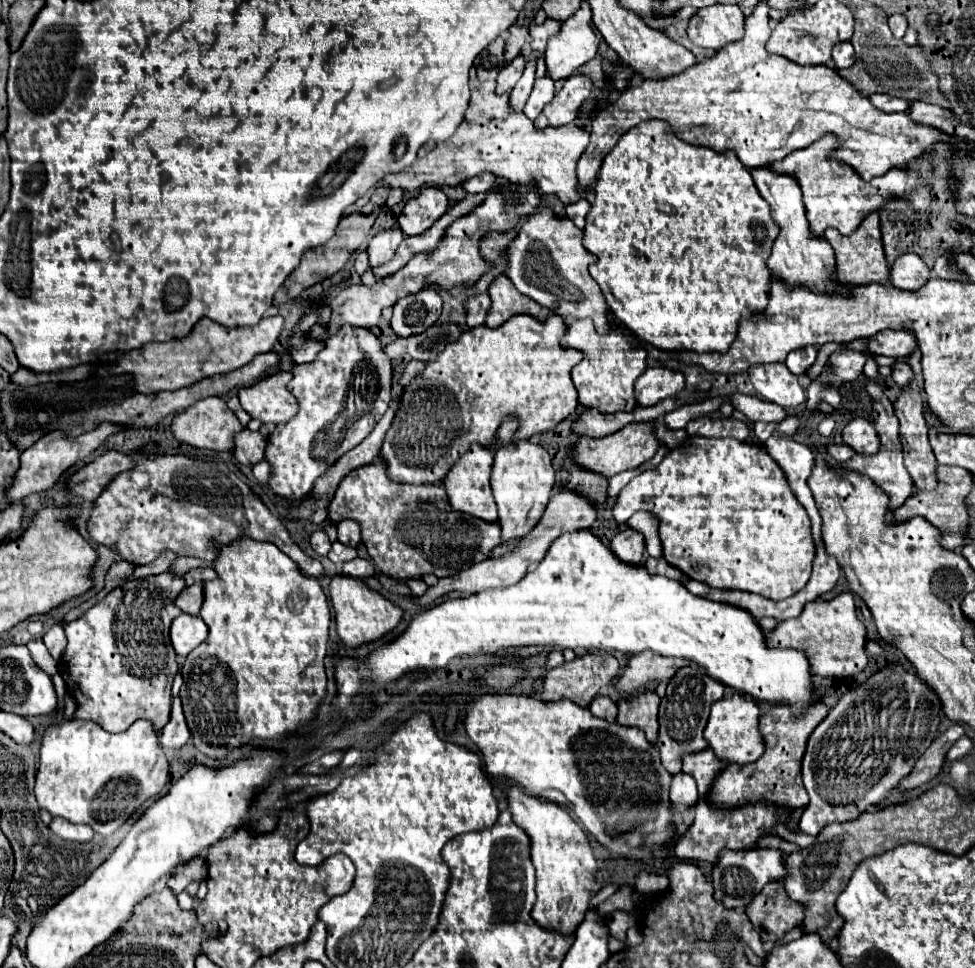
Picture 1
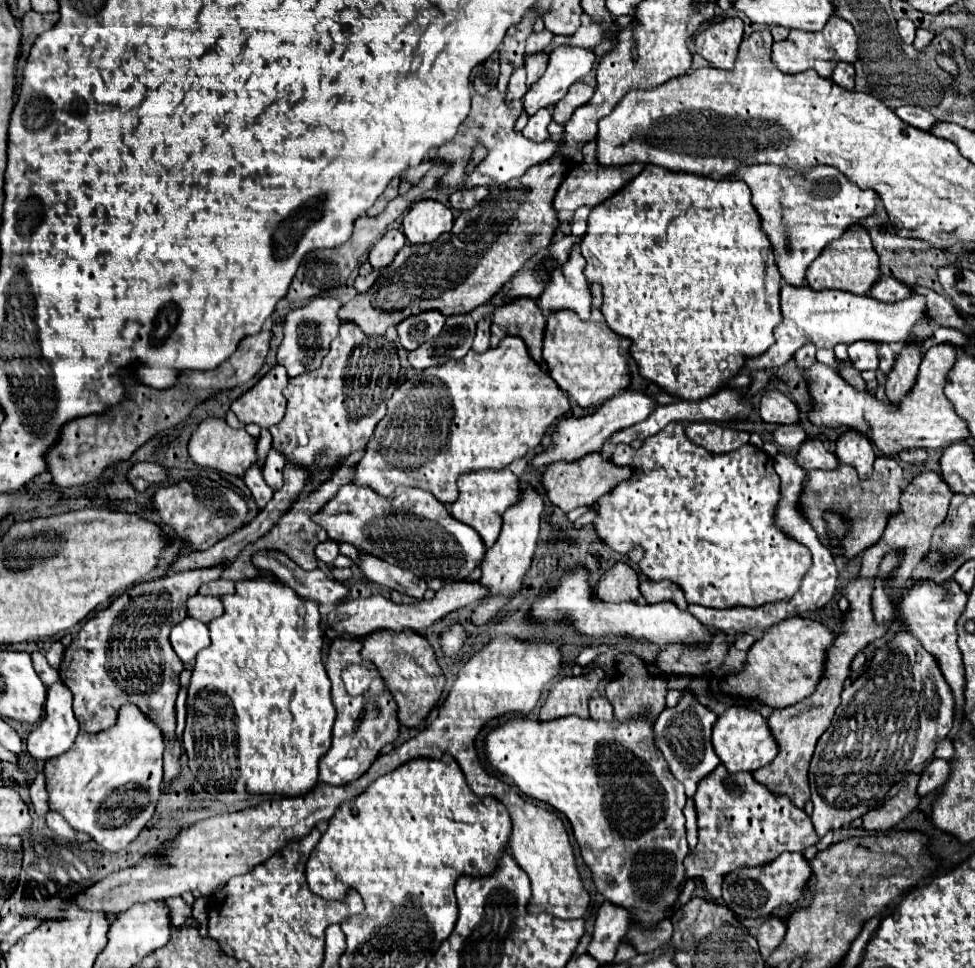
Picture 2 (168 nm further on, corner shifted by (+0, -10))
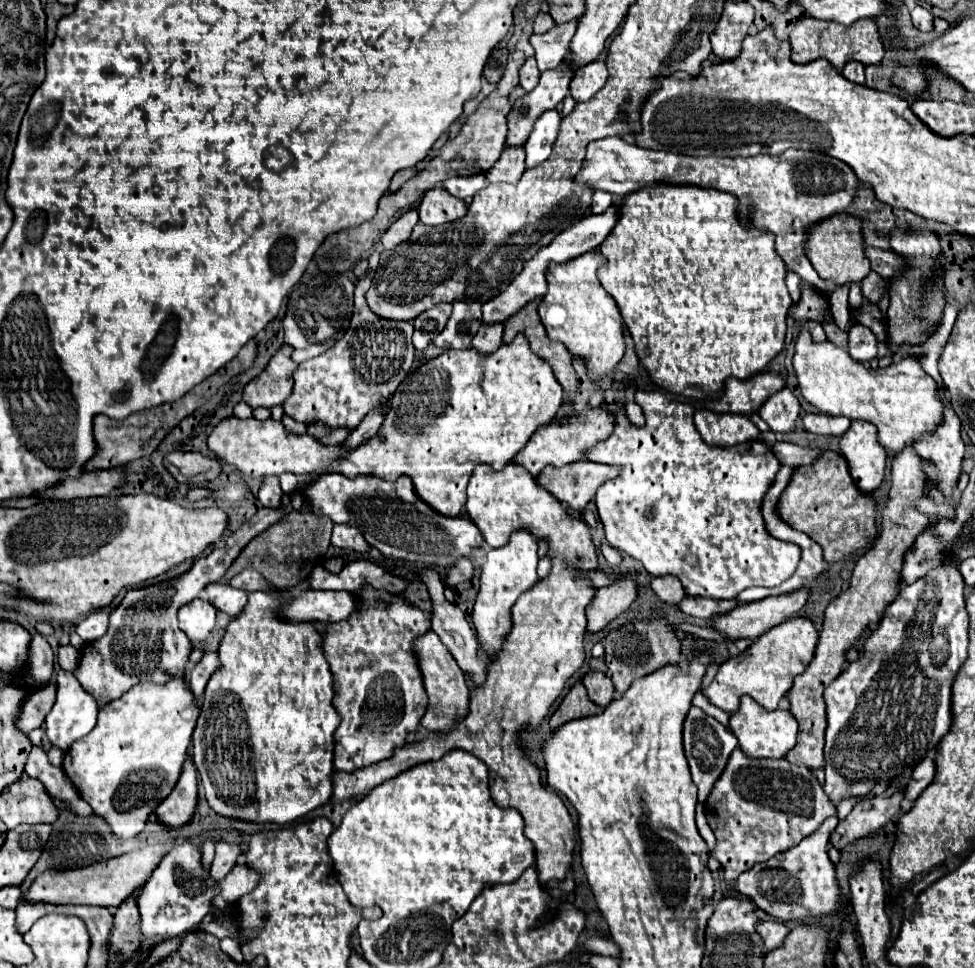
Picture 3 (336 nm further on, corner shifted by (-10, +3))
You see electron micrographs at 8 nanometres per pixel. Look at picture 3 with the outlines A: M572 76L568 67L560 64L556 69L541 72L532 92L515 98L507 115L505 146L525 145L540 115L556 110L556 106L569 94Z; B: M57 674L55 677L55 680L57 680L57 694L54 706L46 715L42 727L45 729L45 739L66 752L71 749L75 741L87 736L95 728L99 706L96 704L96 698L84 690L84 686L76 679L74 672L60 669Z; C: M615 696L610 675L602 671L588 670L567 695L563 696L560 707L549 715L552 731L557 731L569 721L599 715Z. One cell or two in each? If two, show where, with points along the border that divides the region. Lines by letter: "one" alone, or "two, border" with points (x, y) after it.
A: one
B: one
C: two, border (581, 680), (587, 696), (596, 705), (603, 707)

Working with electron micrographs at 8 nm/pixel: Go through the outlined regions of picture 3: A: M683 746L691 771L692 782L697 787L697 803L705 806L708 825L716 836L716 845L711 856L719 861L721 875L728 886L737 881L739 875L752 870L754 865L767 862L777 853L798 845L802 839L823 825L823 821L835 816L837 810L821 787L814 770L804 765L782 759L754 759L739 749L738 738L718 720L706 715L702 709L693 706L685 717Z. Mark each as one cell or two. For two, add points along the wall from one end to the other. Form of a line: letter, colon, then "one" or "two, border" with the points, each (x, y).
A: two, border (737, 747), (729, 755), (718, 780), (704, 804)

